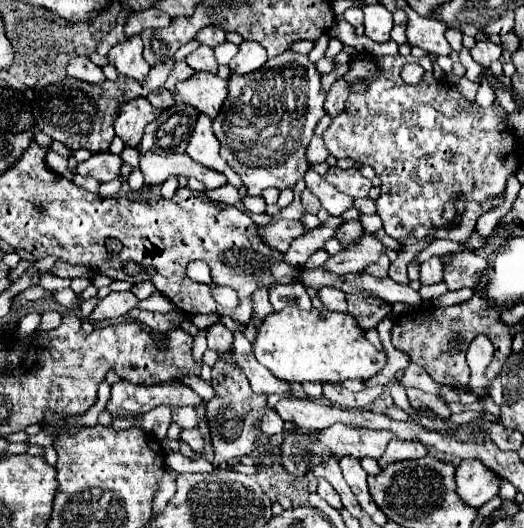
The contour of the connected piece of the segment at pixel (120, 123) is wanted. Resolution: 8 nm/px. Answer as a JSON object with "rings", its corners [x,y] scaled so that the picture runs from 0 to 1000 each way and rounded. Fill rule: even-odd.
{"rings":[[[277,184],[250,188],[227,203],[227,218],[219,225],[219,256],[235,263],[242,278],[265,278],[273,244],[281,233],[296,229],[307,218]]]}

